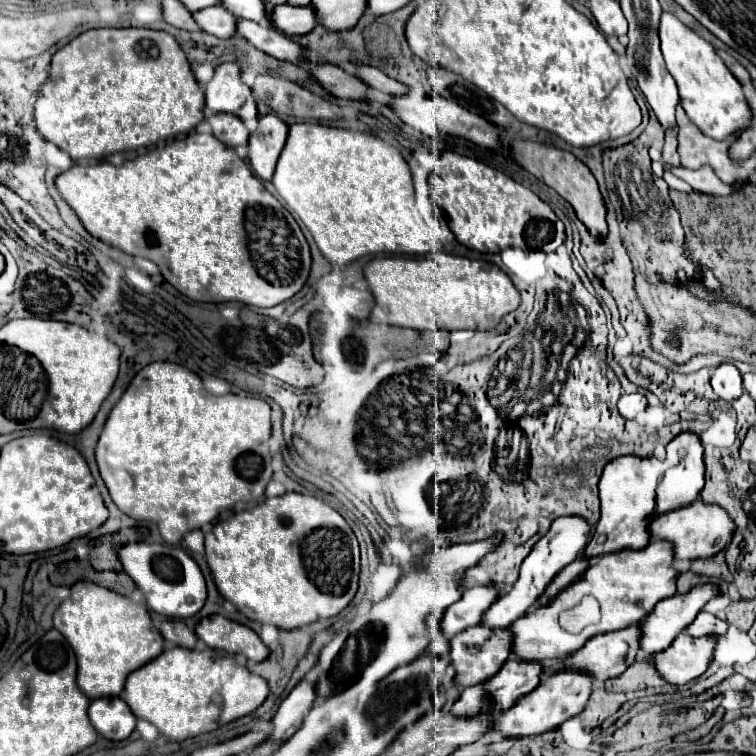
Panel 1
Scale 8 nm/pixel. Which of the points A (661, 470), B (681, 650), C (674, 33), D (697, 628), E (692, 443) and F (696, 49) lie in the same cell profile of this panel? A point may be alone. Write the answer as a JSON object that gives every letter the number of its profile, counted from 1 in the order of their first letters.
{"A":1,"B":2,"C":3,"D":4,"E":1,"F":3}

